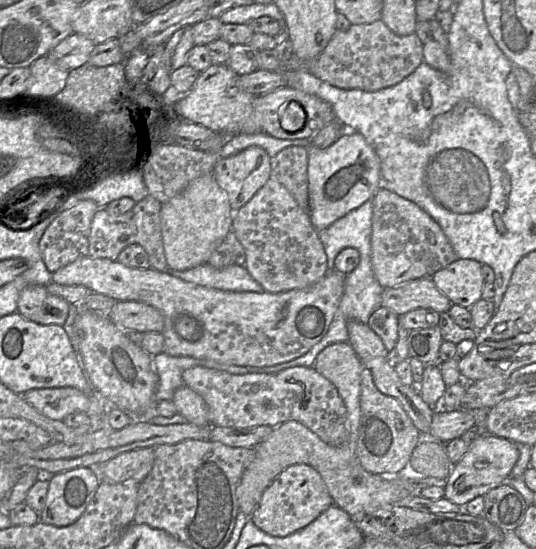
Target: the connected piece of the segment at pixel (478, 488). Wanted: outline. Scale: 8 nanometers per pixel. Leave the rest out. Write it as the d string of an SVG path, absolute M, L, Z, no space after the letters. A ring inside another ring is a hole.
M481 434L473 440L459 462L453 465L445 486L444 498L464 507L468 502L498 487L508 480L519 458L514 442L491 434Z

